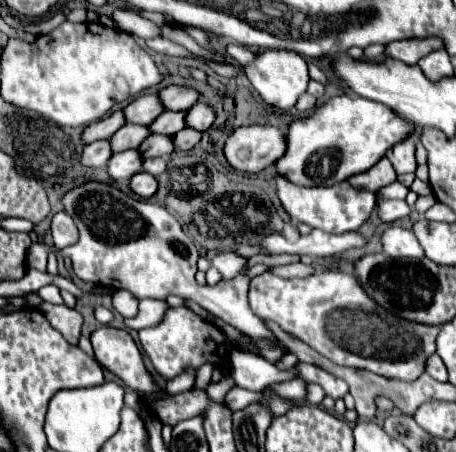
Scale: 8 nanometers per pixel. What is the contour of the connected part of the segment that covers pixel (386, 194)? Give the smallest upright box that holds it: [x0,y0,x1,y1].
[376,181,409,200]

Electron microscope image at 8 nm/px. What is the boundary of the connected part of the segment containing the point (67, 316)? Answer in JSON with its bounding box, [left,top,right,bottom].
[40,302,82,345]

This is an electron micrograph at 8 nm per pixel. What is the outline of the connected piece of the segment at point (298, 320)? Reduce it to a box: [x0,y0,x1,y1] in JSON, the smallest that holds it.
[248,270,440,382]

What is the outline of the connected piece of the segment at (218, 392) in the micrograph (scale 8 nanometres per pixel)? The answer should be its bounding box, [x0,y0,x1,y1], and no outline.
[207,375,235,403]

